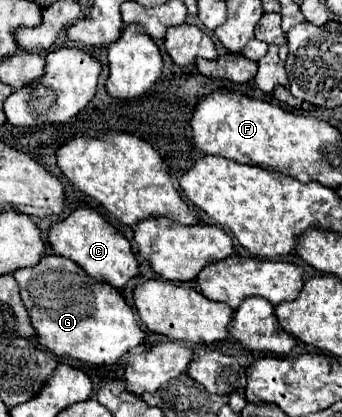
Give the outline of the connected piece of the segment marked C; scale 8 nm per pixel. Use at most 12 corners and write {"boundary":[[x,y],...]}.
{"boundary":[[94,208],[48,230],[56,254],[124,288],[132,244]]}

